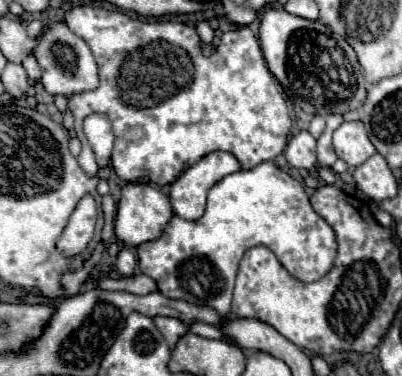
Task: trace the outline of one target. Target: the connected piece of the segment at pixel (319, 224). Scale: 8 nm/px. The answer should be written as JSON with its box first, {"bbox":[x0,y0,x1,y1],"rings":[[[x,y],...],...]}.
{"bbox":[136,160,336,318],"rings":[[[270,160],[216,182],[208,192],[206,212],[198,220],[172,216],[160,238],[136,248],[138,268],[156,282],[164,296],[212,306],[226,318],[238,262],[246,248],[260,244],[268,246],[282,266],[302,282],[320,280],[336,256],[334,230],[314,212],[302,184]]]}

